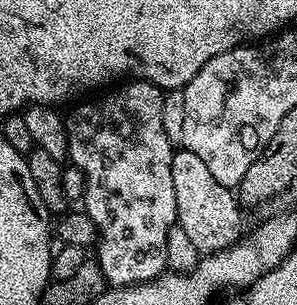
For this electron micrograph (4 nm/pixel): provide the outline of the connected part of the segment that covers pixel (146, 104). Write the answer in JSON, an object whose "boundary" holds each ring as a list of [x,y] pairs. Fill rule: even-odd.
{"boundary":[[[137,79],[119,86],[116,92],[109,93],[96,104],[81,105],[71,117],[66,117],[65,123],[67,155],[83,175],[81,208],[95,227],[99,248],[97,263],[110,287],[127,288],[131,284],[157,279],[168,267],[165,246],[171,228],[177,224],[177,194],[173,190],[171,165],[173,142],[165,134],[165,125],[161,123],[164,89],[150,80]]]}

